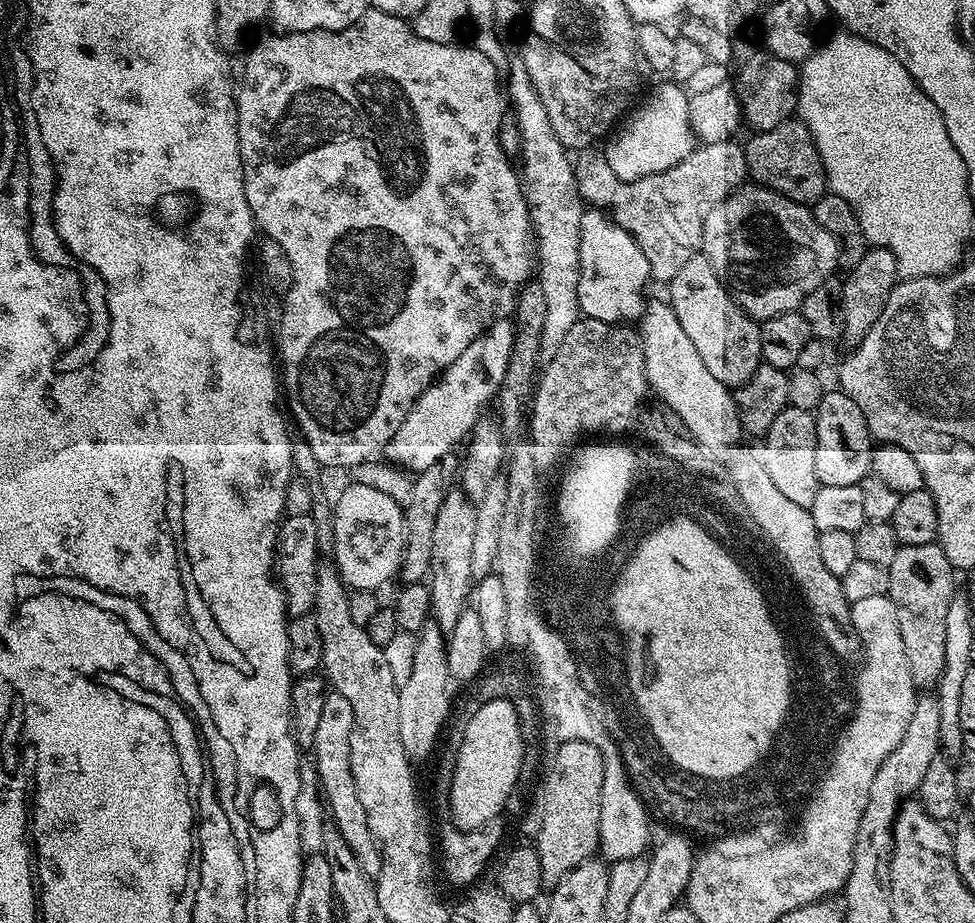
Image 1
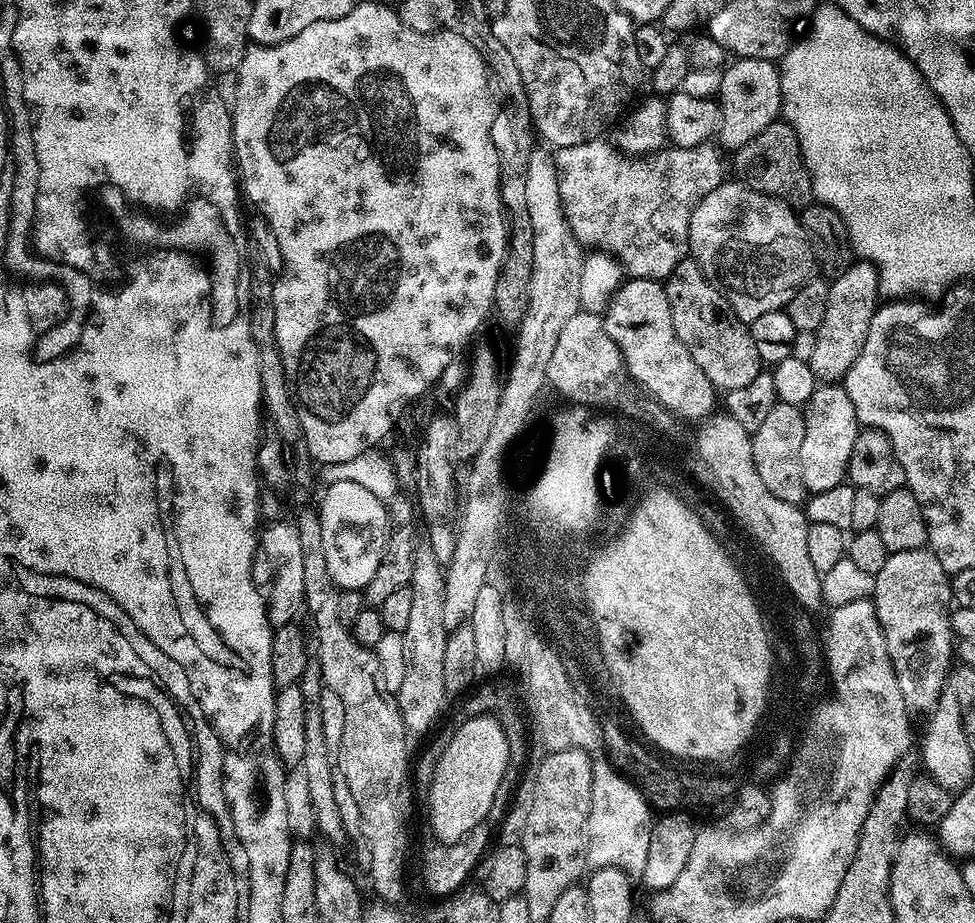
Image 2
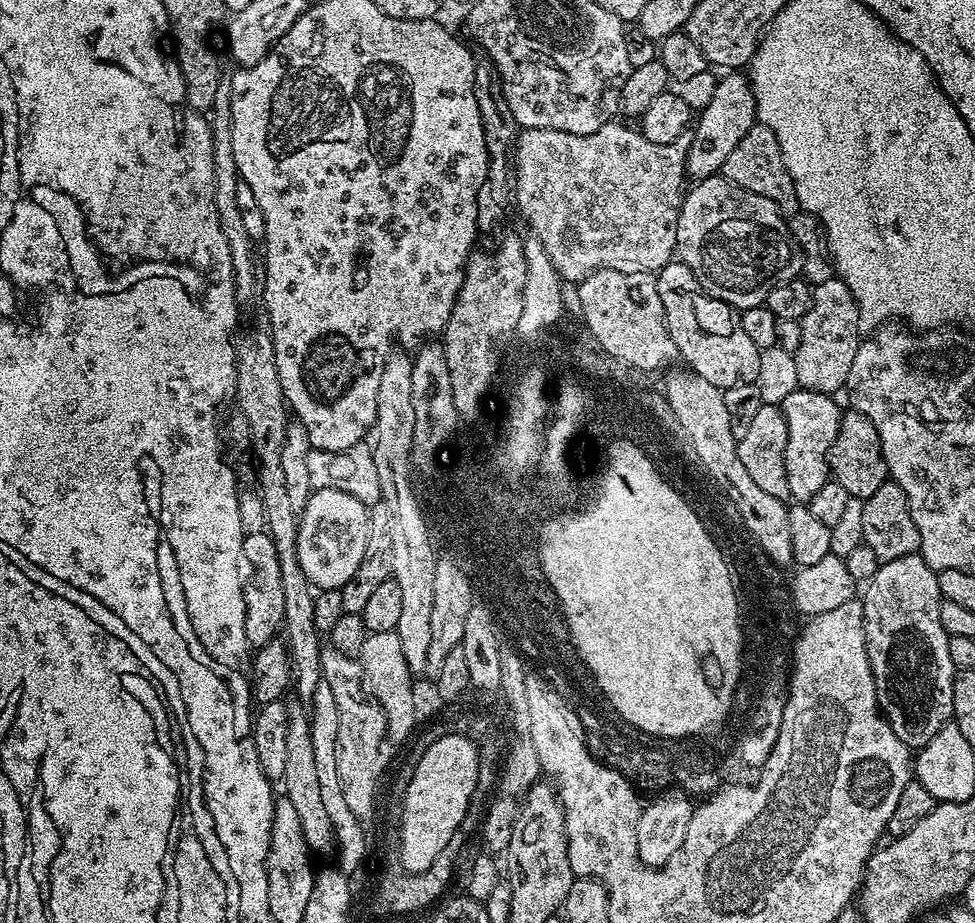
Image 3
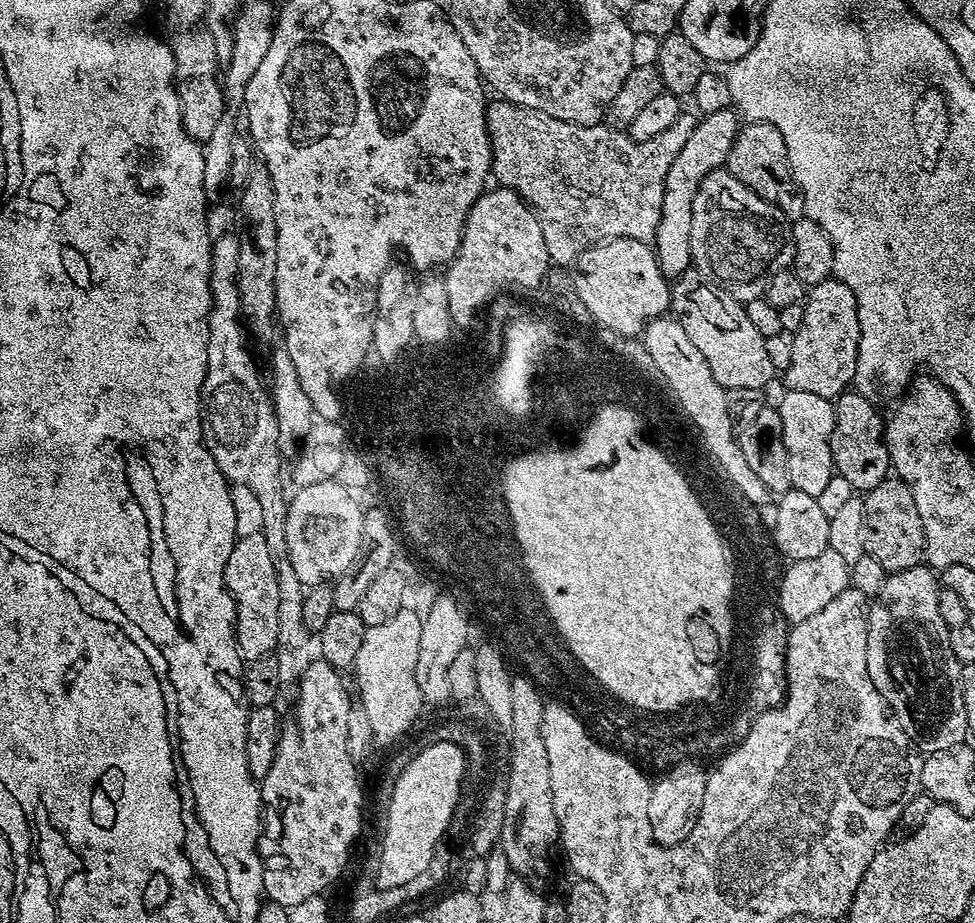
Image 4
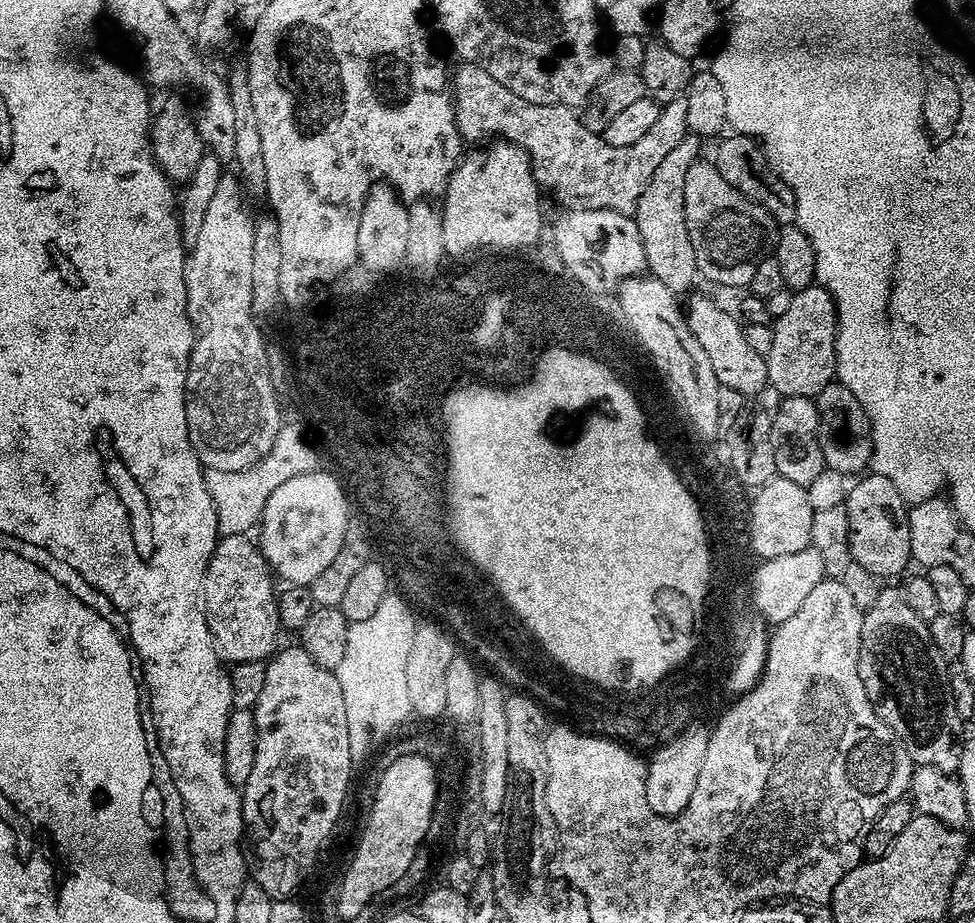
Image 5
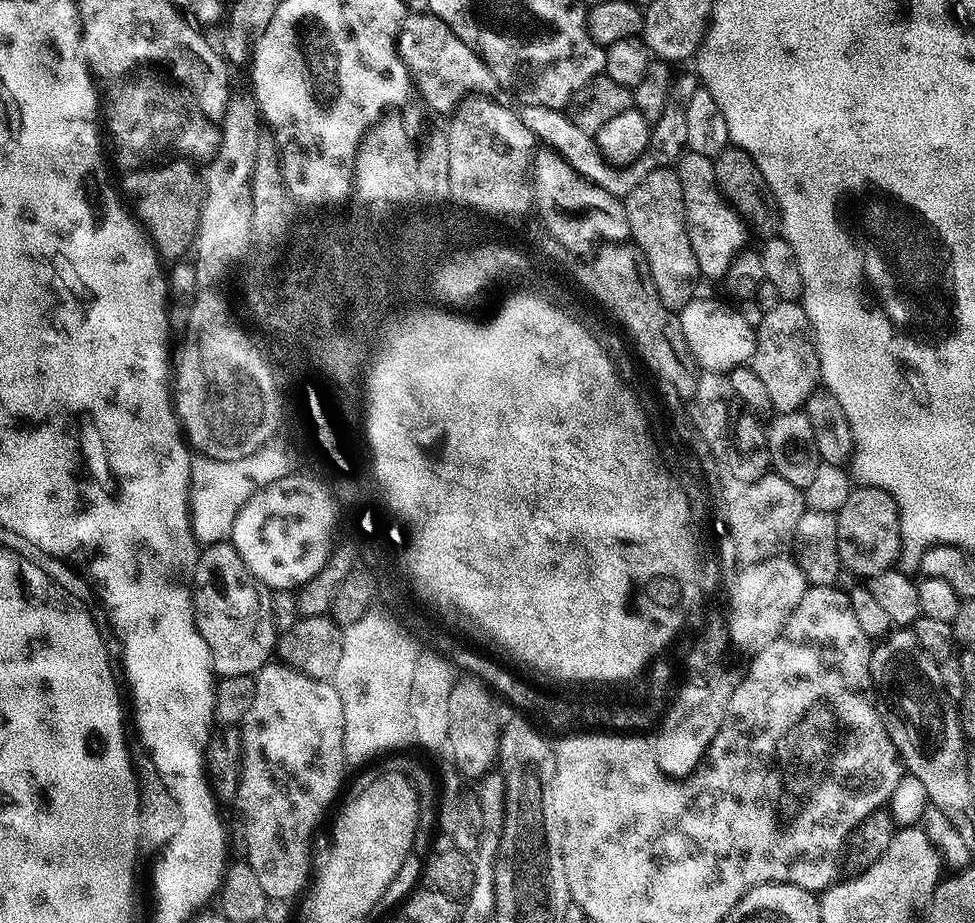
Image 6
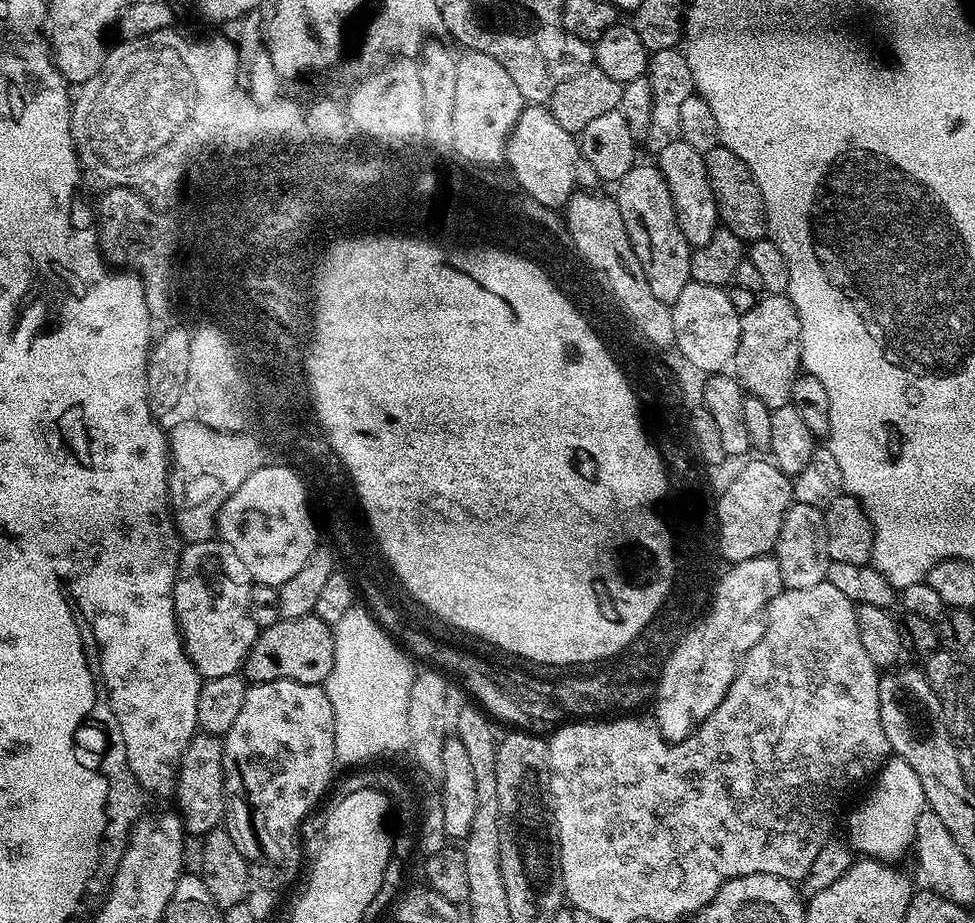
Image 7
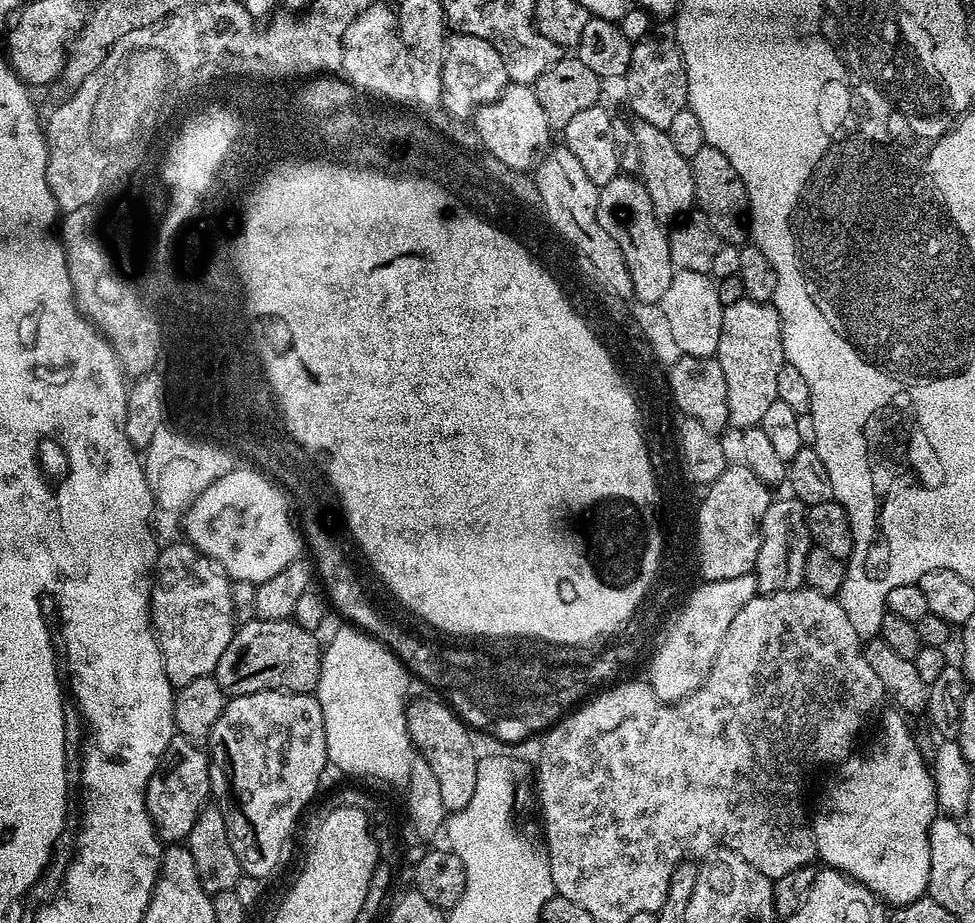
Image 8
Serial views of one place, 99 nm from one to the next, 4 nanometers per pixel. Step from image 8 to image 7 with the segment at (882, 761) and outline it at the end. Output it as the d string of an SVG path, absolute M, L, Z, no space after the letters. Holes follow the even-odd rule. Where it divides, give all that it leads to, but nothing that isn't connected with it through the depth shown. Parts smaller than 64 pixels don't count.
M892 758L876 773L871 784L872 789L865 794L864 801L848 816L846 840L853 853L861 857L896 862L907 848L913 847L919 818L926 810L922 782L918 782L914 766L903 759Z

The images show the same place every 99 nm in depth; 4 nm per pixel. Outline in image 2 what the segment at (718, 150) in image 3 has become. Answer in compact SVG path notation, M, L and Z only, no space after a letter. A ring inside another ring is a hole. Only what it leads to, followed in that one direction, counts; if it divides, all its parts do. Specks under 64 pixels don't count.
M736 58L731 62L732 65L729 63L721 71L718 141L721 149L735 150L758 138L766 126L777 123L780 116L780 72L773 61L762 58Z

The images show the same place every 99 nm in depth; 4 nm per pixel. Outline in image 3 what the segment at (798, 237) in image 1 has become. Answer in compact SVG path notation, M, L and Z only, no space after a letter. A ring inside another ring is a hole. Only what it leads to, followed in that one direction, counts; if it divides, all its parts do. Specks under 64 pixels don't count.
M720 174L695 181L687 189L680 206L676 247L679 259L696 273L696 280L704 291L714 298L725 300L736 310L761 307L792 276L788 263L792 260L792 252L794 256L794 245L788 235L785 213L770 198L742 190Z

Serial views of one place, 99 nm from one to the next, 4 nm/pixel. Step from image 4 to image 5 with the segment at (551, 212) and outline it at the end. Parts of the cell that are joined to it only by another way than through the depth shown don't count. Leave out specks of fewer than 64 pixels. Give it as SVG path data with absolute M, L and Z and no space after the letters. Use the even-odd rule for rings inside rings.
M475 64L460 67L464 68L454 72L454 107L461 129L493 132L493 137L523 148L534 165L537 181L564 200L576 200L572 202L580 206L631 213L662 158L690 132L688 100L679 98L666 104L666 115L654 124L646 138L634 142L634 146L610 146L599 131L584 125L571 107L526 102L526 98L518 98L518 94L506 90L502 82L490 78L486 70Z

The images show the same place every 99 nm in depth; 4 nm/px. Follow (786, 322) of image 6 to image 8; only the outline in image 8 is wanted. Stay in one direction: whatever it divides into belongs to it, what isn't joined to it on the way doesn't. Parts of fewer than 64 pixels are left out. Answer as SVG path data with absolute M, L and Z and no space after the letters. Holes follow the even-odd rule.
M742 299L727 305L721 324L721 337L714 358L722 366L726 377L726 402L728 403L728 422L736 430L755 428L766 414L766 410L777 400L778 370L786 363L784 359L784 324L778 310L771 303L763 304L757 300Z

